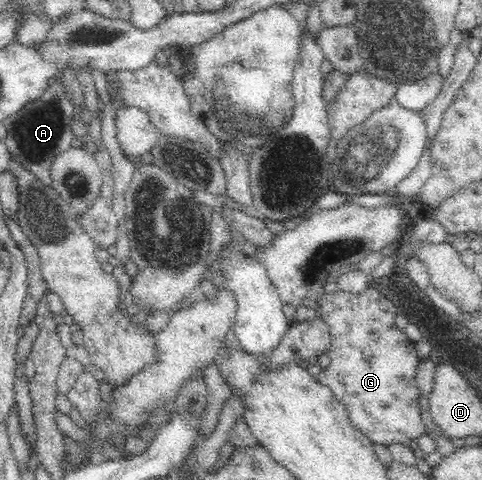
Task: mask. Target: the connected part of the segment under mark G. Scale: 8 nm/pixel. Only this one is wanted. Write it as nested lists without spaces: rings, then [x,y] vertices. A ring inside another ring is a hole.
[[[368,285],[358,294],[342,290],[324,293],[318,304],[316,315],[329,326],[332,340],[327,352],[330,364],[316,376],[317,382],[332,390],[334,397],[347,409],[351,424],[372,443],[386,446],[400,443],[412,450],[419,449],[417,439],[426,433],[418,404],[421,394],[415,380],[416,367],[422,358],[416,354],[415,343],[395,326],[397,312],[394,304],[374,285]]]

